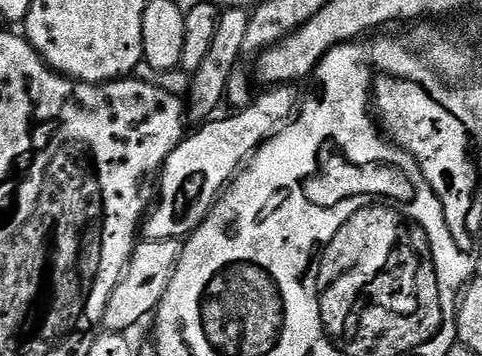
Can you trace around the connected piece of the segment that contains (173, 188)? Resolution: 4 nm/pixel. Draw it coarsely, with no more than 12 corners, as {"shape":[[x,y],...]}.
{"shape":[[291,85],[191,131],[164,161],[147,240],[184,240],[297,113]]}

